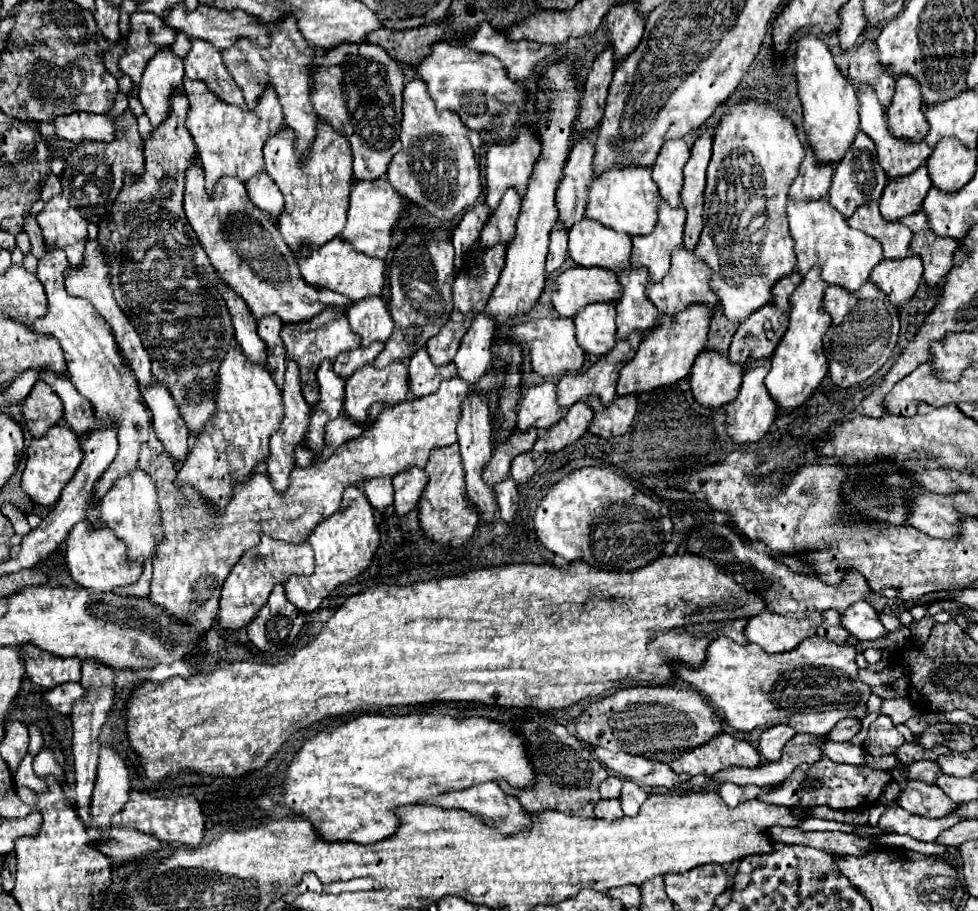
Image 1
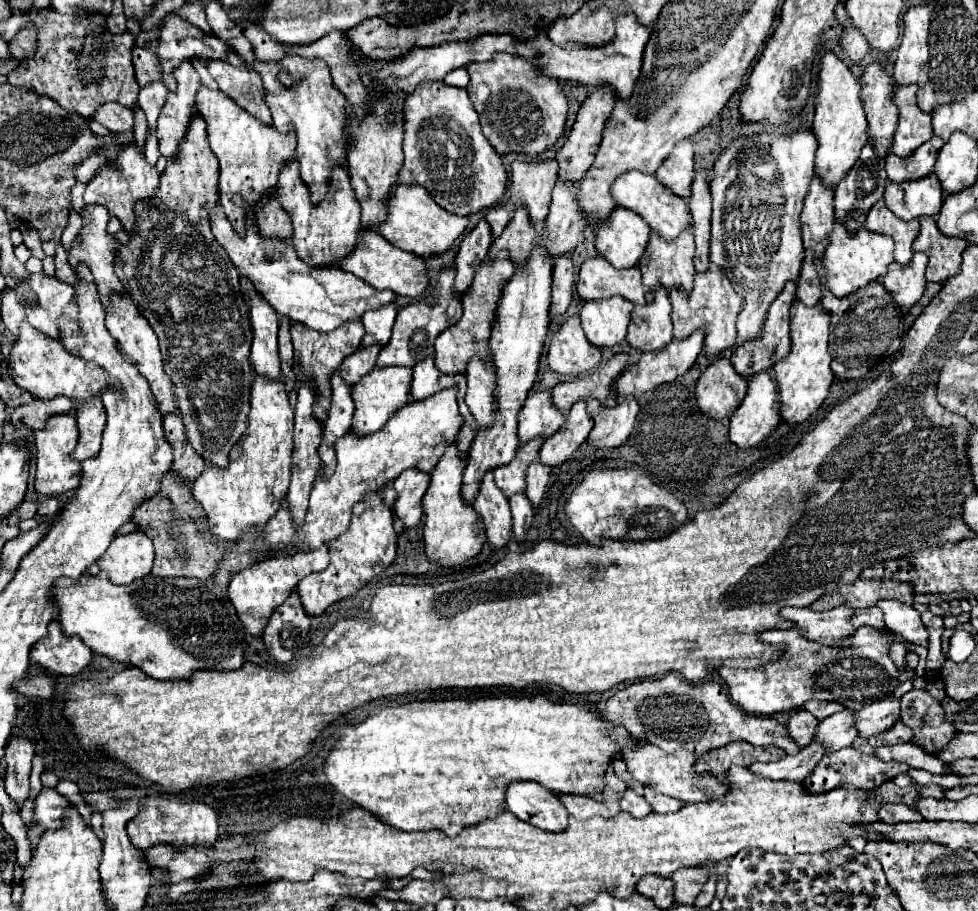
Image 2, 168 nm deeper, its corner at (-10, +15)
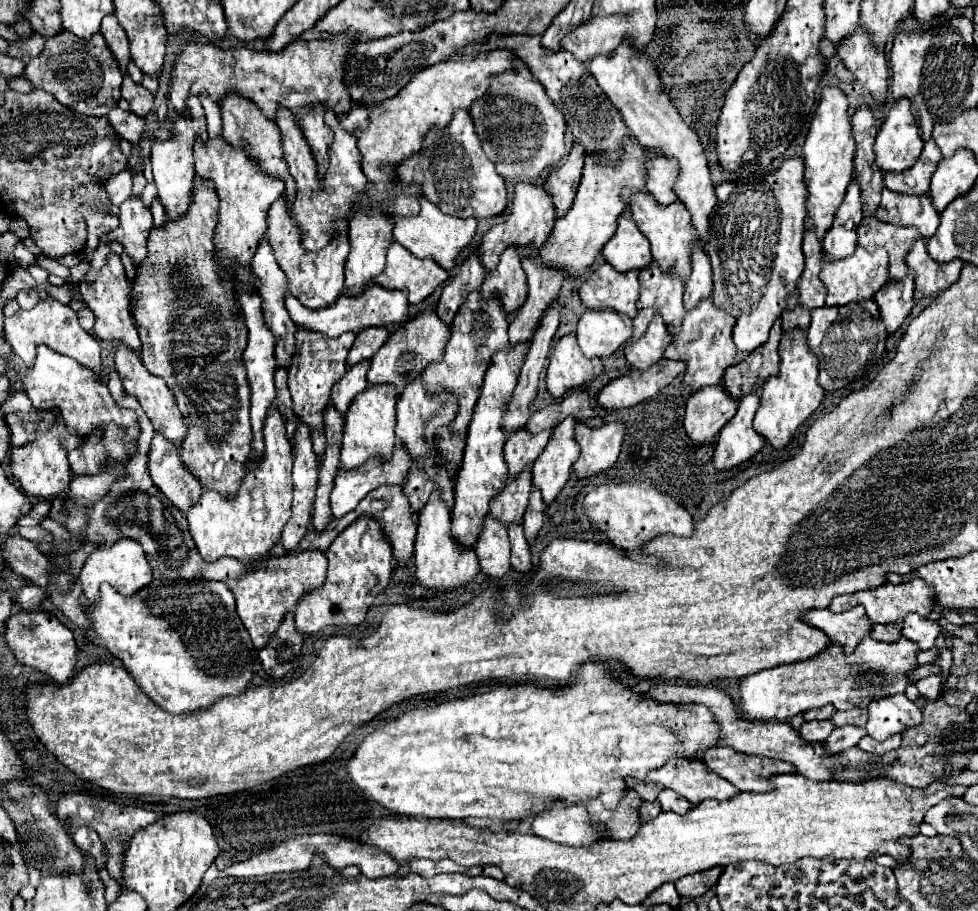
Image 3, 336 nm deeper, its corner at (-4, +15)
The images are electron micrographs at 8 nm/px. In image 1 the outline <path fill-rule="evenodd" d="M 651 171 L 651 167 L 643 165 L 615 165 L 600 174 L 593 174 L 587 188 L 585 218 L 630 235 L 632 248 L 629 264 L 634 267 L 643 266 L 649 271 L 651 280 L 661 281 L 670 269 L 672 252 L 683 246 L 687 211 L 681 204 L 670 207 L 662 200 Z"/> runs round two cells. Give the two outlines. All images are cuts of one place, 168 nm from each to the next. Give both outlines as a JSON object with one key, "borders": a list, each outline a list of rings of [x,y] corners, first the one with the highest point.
{"borders":[[[[615,165],[600,174],[593,174],[587,188],[585,218],[602,223],[616,232],[635,237],[651,234],[657,222],[662,197],[651,177],[651,167]]],[[[662,200],[657,210],[657,222],[652,233],[631,237],[632,248],[629,264],[634,267],[643,266],[649,271],[651,280],[661,281],[670,269],[672,252],[683,246],[683,231],[686,219],[687,211],[681,204],[678,207],[670,207],[667,202]]]]}

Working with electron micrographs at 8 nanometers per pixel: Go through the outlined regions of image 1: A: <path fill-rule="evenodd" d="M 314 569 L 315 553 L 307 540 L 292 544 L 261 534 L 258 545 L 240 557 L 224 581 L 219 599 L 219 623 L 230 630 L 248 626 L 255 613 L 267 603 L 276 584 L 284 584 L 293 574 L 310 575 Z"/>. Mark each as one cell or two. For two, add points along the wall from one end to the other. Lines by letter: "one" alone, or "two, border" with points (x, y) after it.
A: one

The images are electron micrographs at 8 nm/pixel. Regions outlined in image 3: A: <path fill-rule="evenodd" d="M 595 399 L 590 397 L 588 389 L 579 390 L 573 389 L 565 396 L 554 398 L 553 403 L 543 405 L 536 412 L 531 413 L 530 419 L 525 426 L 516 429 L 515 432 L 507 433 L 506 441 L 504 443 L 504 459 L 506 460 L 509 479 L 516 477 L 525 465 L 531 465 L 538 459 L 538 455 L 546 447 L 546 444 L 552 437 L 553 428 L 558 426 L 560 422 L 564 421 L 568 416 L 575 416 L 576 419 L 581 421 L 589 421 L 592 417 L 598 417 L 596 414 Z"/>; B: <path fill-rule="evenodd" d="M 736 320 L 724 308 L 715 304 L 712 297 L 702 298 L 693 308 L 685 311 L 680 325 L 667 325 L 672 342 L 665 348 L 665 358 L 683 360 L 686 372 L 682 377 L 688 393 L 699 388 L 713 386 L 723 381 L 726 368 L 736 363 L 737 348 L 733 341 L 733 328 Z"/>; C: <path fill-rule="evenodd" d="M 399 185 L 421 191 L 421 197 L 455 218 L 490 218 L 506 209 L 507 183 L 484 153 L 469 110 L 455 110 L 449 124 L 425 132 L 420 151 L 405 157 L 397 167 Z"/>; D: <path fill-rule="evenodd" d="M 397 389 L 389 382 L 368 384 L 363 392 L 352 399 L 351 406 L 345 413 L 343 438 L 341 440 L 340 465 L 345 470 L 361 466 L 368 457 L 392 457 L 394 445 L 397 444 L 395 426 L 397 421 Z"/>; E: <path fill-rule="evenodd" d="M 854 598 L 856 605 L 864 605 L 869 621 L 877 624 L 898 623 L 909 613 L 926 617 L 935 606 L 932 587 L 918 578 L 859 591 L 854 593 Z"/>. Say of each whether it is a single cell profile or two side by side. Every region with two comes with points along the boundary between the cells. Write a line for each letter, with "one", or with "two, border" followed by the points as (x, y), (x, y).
A: two, border (524, 427), (534, 433), (541, 429), (552, 429)
B: one
C: one
D: one
E: one

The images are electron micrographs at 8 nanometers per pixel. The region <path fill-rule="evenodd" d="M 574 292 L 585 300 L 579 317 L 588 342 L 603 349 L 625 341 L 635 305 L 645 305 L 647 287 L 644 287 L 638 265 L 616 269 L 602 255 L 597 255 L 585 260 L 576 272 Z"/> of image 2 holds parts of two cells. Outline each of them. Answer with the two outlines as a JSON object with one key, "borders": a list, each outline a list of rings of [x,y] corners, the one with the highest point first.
{"borders":[[[[597,255],[585,260],[579,271],[576,272],[574,292],[585,301],[602,300],[618,295],[626,298],[632,304],[645,305],[647,287],[644,287],[638,265],[632,268],[616,269],[602,255]]],[[[618,295],[585,301],[579,317],[588,342],[603,349],[625,341],[634,307],[635,304]]]]}

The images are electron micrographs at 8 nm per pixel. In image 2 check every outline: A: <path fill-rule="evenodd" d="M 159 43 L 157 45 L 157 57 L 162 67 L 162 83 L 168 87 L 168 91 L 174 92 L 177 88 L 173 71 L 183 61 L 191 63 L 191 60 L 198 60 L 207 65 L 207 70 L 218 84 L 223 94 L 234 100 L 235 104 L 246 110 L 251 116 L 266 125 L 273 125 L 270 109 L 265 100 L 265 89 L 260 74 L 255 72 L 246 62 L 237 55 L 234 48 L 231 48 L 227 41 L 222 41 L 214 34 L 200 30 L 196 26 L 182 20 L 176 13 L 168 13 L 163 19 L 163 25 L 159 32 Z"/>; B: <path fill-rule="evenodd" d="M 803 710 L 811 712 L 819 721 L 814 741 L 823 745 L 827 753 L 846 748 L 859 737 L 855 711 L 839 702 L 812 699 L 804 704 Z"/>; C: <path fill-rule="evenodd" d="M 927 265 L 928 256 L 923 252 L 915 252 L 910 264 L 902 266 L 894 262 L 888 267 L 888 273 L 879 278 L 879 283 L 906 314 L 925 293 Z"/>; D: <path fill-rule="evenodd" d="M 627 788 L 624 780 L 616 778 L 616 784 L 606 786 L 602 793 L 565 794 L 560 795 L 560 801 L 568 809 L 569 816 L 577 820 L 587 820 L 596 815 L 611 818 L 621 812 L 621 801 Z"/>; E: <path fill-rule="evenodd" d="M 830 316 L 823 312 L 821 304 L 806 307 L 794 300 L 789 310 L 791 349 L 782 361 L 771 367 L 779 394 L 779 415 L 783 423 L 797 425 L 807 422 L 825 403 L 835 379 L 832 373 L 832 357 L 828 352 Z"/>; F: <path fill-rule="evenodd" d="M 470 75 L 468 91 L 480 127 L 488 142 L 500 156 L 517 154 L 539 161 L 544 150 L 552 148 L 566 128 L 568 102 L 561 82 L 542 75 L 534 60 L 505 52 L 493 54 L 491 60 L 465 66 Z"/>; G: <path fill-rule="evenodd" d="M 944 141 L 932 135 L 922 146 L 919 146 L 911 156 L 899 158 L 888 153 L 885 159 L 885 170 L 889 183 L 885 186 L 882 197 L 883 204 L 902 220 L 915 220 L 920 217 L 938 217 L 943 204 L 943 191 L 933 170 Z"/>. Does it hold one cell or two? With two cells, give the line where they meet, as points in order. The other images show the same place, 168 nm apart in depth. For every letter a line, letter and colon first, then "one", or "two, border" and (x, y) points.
A: two, border (207, 64), (213, 59), (226, 60), (236, 67), (250, 69)
B: two, border (844, 709), (836, 711), (819, 721)
C: one
D: one
E: one
F: one
G: two, border (932, 174), (902, 183), (889, 183)

